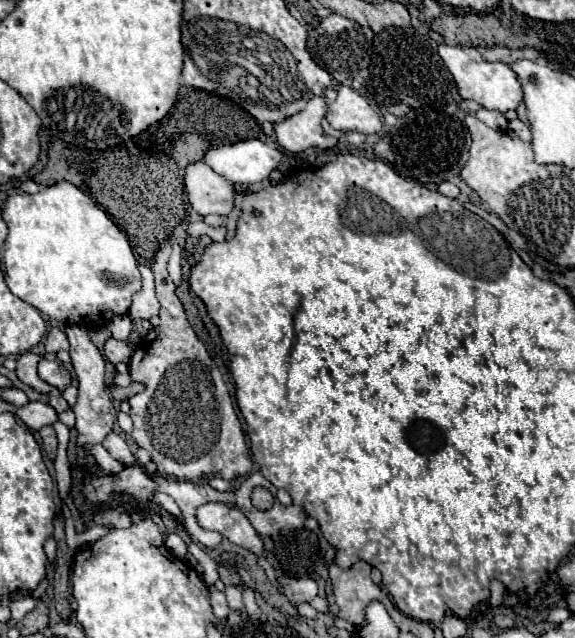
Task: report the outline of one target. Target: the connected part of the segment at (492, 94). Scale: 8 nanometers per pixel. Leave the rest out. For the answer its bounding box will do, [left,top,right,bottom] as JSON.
[438,44,522,114]

